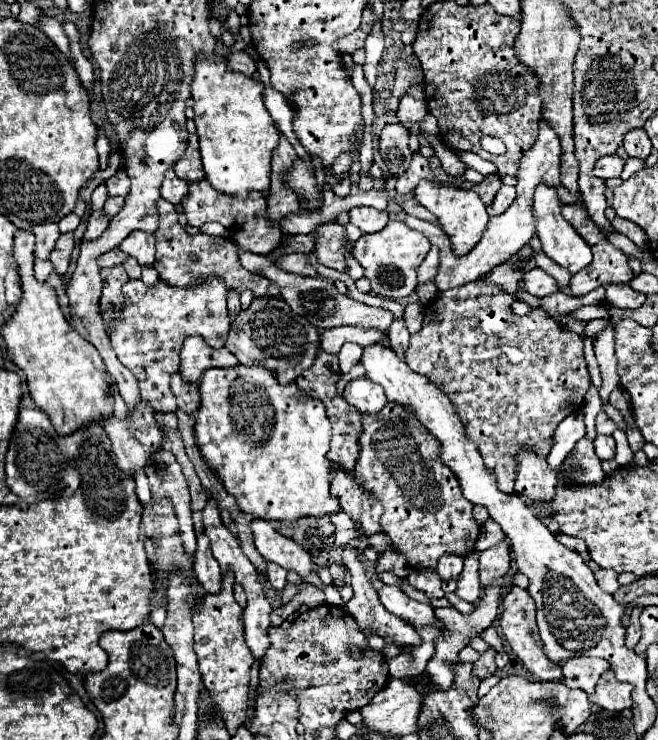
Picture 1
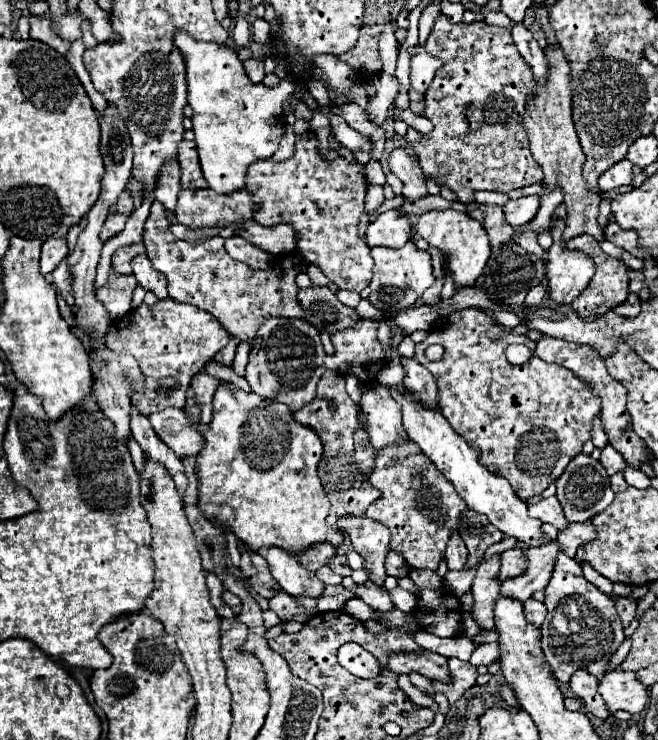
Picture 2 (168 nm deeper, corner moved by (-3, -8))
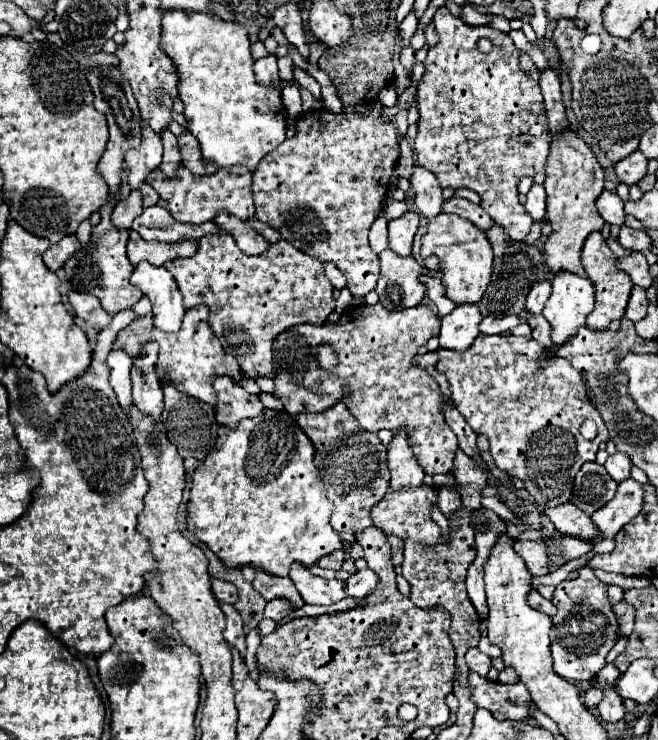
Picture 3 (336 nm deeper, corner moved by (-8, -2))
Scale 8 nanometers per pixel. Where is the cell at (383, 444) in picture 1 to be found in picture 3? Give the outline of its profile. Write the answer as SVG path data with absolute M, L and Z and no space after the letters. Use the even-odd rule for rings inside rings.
M417 487L417 489L401 489L401 491L387 491L387 495L371 509L371 519L373 523L385 533L385 535L395 535L399 539L415 539L423 545L435 545L441 531L437 523L431 519L431 507L437 503L437 489L435 487Z

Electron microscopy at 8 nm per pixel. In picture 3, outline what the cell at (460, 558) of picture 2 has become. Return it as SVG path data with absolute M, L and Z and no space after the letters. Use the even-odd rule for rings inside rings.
M439 487L439 509L451 519L451 515L461 507L461 495L453 491L453 487Z

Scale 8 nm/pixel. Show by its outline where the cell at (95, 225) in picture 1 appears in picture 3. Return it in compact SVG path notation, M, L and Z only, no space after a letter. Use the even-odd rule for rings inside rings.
M131 191L125 199L117 201L117 205L115 205L113 213L111 213L111 221L119 229L131 229L133 219L139 217L141 211L143 211L141 191Z

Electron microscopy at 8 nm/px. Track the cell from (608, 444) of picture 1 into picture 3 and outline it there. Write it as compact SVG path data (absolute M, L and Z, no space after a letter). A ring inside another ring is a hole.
M623 453L611 455L607 459L607 463L605 463L605 469L615 479L615 483L621 483L621 481L629 479L631 477L631 467L633 467L631 459L627 455L623 455Z

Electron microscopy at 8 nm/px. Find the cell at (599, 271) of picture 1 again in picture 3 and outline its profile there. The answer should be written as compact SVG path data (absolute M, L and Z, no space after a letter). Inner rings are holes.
M599 231L591 233L587 237L587 241L585 241L583 267L585 267L589 279L593 281L593 287L595 287L595 309L587 317L587 327L593 329L593 331L605 331L605 329L617 331L619 321L621 321L621 317L625 313L625 307L627 307L627 299L631 295L631 289L633 289L633 281L631 281L631 277L627 273L617 269L617 257L607 247L607 243L605 243L605 239L603 239L603 235Z

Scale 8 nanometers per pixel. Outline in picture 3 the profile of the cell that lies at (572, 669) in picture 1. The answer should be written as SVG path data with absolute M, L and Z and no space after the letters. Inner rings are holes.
M593 681L593 687L603 691L603 701L599 703L599 715L603 721L607 723L617 723L623 719L625 715L625 707L623 707L623 699L617 695L617 691L613 687L601 687L599 683Z

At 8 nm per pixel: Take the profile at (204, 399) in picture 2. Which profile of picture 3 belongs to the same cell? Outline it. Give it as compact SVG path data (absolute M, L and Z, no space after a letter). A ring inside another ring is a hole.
M219 377L215 381L215 391L219 395L217 403L217 423L229 429L237 427L237 423L245 417L263 415L265 407L257 395L247 393L243 387L235 385L229 377Z

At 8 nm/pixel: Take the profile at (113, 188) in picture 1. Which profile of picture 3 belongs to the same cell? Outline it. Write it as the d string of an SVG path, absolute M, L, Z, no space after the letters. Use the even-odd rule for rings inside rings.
M147 183L141 185L141 193L143 193L143 207L149 207L149 205L157 205L159 201L159 195L153 187L149 187Z

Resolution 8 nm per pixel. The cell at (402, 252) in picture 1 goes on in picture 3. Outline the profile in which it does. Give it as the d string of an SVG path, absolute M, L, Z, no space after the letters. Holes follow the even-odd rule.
M391 249L379 255L381 279L375 291L379 293L379 303L389 311L401 311L421 303L425 295L425 285L419 283L421 263L413 257L399 257Z

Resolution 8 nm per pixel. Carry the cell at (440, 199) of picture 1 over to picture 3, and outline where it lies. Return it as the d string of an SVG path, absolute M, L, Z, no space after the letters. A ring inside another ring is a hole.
M439 213L427 225L427 235L423 235L421 257L439 257L439 271L443 273L441 283L445 285L445 297L449 297L455 305L463 303L479 303L487 285L491 283L491 265L493 265L493 249L487 241L487 235L477 229L471 221L461 219L459 215Z

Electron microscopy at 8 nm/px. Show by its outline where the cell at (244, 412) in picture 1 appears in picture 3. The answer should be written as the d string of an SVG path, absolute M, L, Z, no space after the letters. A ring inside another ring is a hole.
M267 409L263 415L253 417L253 419L243 419L239 423L237 429L229 429L229 427L219 427L219 437L217 443L213 447L213 451L205 457L205 461L195 469L193 473L193 487L191 487L191 499L189 499L189 507L187 507L187 529L201 541L205 543L227 567L237 569L237 567L255 567L261 569L269 575L279 575L285 577L291 569L293 563L301 563L305 567L311 567L313 563L317 563L321 557L331 555L333 551L341 549L341 539L339 535L333 531L333 527L329 525L329 517L333 511L333 503L329 503L327 495L325 495L325 487L321 483L321 477L317 473L317 467L313 463L313 443L309 439L305 439L305 433L301 431L301 427L295 423L295 419L289 413L275 413L273 409Z

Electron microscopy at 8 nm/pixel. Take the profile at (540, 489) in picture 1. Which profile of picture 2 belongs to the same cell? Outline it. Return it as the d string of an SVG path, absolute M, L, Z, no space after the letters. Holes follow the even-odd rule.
M544 497L542 501L528 505L528 513L530 513L530 517L540 519L542 523L554 525L556 529L564 529L568 525L568 521L564 519L562 507L560 507L556 497Z

